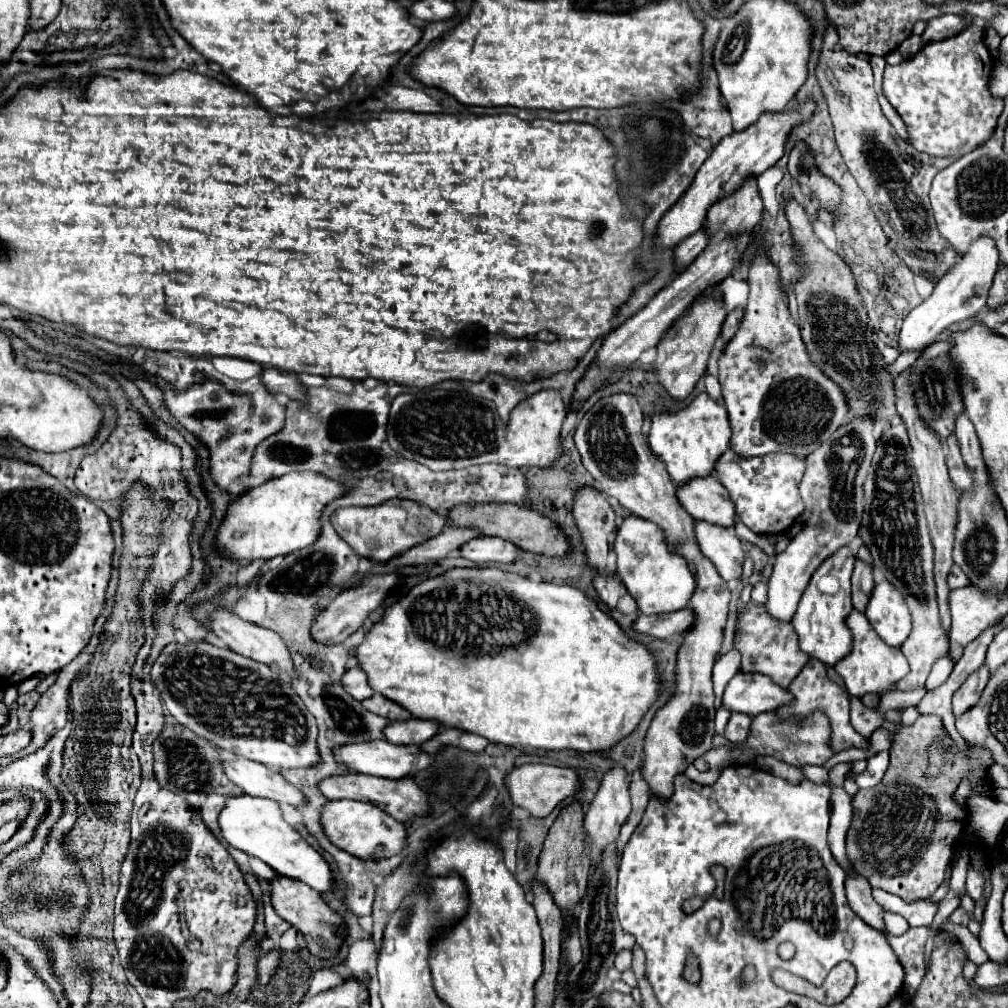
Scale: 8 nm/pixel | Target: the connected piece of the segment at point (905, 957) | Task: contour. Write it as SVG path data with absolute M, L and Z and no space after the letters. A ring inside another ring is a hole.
M931 927L909 929L899 937L887 937L899 963L905 969L905 989L909 995L915 993L915 989L919 987L925 975L925 963L923 963L925 953L923 951L925 951L925 943L929 937L931 937Z

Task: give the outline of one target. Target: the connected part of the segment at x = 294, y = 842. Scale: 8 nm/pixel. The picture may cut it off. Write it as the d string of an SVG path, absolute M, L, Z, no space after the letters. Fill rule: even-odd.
M233 795L225 799L225 807L219 813L219 827L227 843L235 849L245 851L247 855L259 857L263 863L273 867L279 875L287 875L299 879L313 887L315 891L323 893L333 889L333 877L329 865L323 857L307 845L301 835L283 819L283 813L275 801L251 797L251 795Z

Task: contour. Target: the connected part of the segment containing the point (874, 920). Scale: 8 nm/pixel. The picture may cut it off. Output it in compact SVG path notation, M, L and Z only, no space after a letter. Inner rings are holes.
M853 869L847 879L845 879L845 891L847 891L847 899L849 905L853 907L853 911L869 925L873 925L875 929L885 933L883 927L883 915L881 915L881 907L875 903L873 895L871 895L871 885L869 881L865 881L861 875L857 875L857 871Z

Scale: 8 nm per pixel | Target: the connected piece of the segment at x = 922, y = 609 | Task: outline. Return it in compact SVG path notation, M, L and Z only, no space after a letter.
M905 423L891 425L877 441L877 451L871 461L869 477L865 481L865 513L859 529L859 537L873 555L875 569L883 571L885 579L905 595L905 603L911 611L913 629L907 641L901 645L911 665L911 673L897 681L895 691L913 691L925 685L925 679L937 659L947 655L949 637L941 625L939 605L933 581L933 543L927 533L927 521L923 513L921 493L917 487L917 473L909 459L911 443Z

